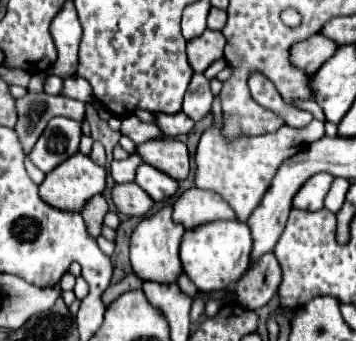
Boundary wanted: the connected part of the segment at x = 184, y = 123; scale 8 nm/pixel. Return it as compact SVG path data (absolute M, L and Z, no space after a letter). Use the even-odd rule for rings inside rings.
M181 111L175 115L165 115L157 113L157 127L167 135L167 137L177 137L177 135L187 135L193 129L193 121Z

